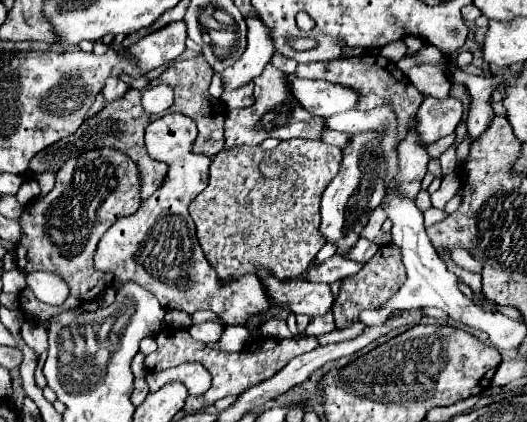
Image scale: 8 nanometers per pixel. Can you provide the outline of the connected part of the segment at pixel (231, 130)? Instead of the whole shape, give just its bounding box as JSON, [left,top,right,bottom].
[225,64,325,148]

